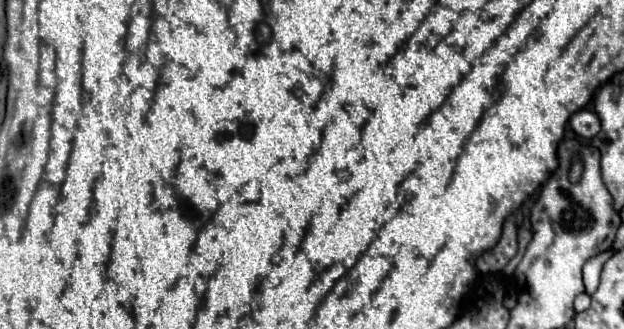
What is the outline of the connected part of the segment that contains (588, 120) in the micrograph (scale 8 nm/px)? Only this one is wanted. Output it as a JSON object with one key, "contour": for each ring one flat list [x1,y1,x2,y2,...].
{"contour":[[580,109,578,113,574,113,568,123,574,129,574,133,580,135,580,137,584,137,584,139,590,139,590,137,594,137,600,131,600,119,598,119,598,115,592,113,592,111,588,111,588,109]]}

